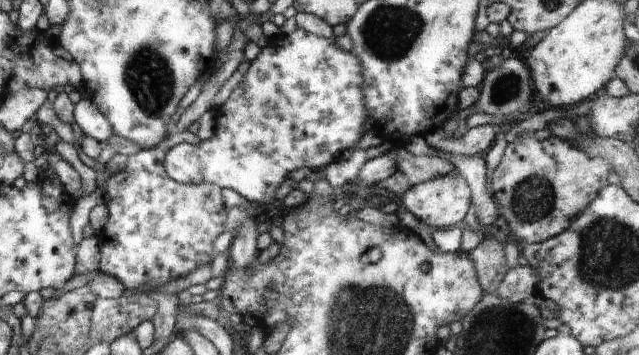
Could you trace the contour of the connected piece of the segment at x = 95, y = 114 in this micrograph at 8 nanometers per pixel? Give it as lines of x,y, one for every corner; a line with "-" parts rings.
91,99
78,101
72,113
73,121
77,123
84,136
89,136
101,145
112,136
110,123
106,121
106,117
100,113

